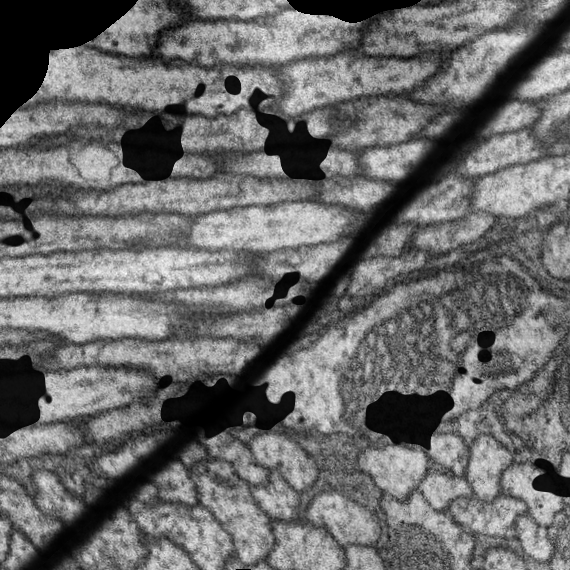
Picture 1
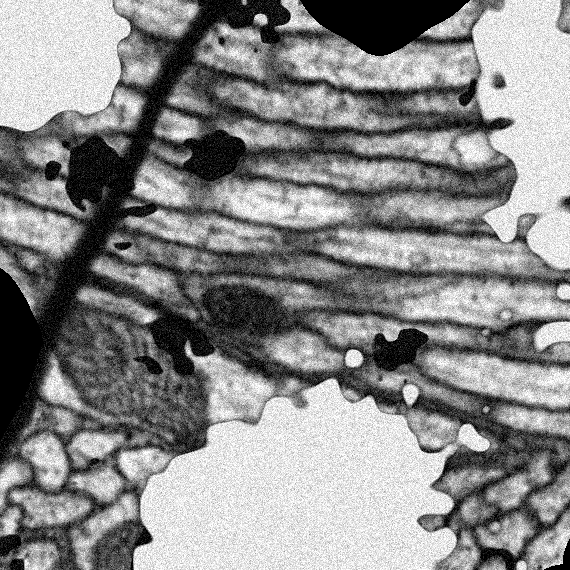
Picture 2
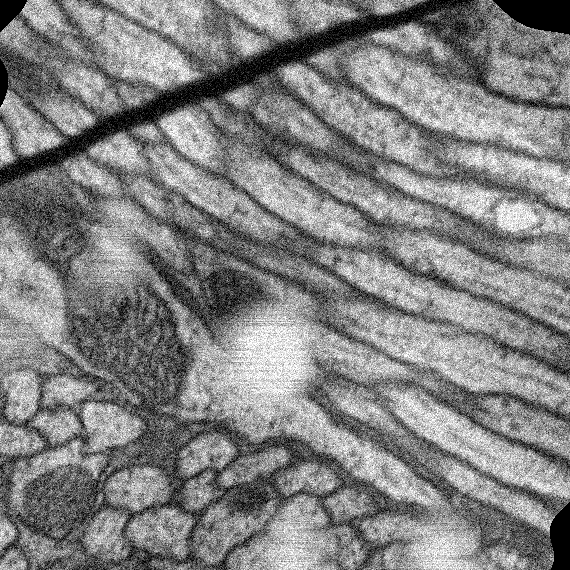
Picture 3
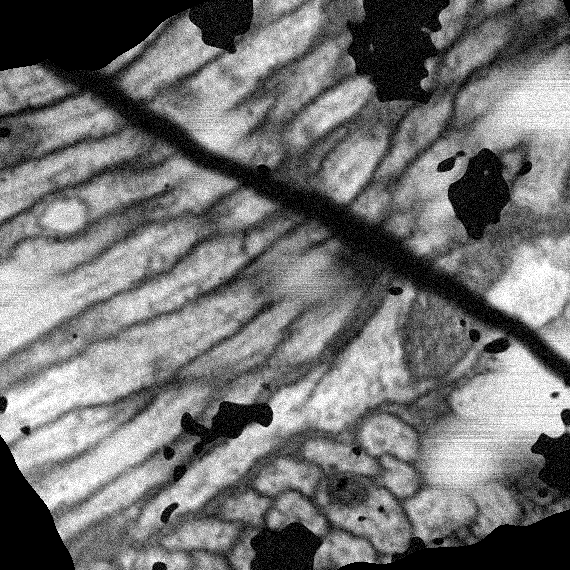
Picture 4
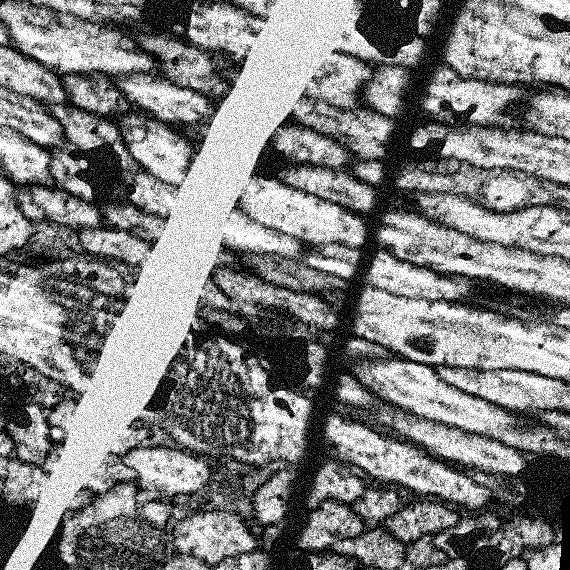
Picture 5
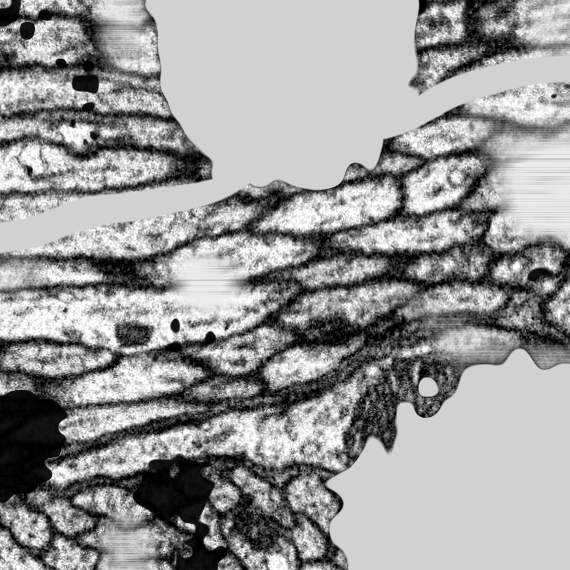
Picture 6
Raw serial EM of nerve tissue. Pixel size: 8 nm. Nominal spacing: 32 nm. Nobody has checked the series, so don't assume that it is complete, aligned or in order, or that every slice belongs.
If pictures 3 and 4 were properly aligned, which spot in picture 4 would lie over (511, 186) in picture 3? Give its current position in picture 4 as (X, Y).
(66, 184)

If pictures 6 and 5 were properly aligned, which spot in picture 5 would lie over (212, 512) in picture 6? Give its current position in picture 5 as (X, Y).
(317, 513)

